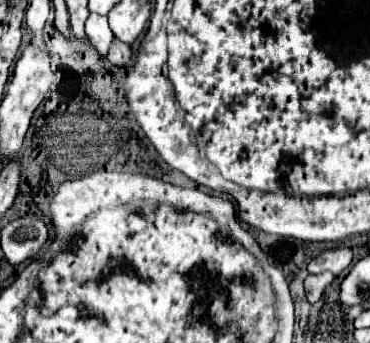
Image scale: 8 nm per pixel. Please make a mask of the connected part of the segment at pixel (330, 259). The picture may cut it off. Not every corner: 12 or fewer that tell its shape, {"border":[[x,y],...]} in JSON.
{"border":[[350,248],[326,250],[308,264],[308,272],[330,270],[338,276],[350,266]]}

